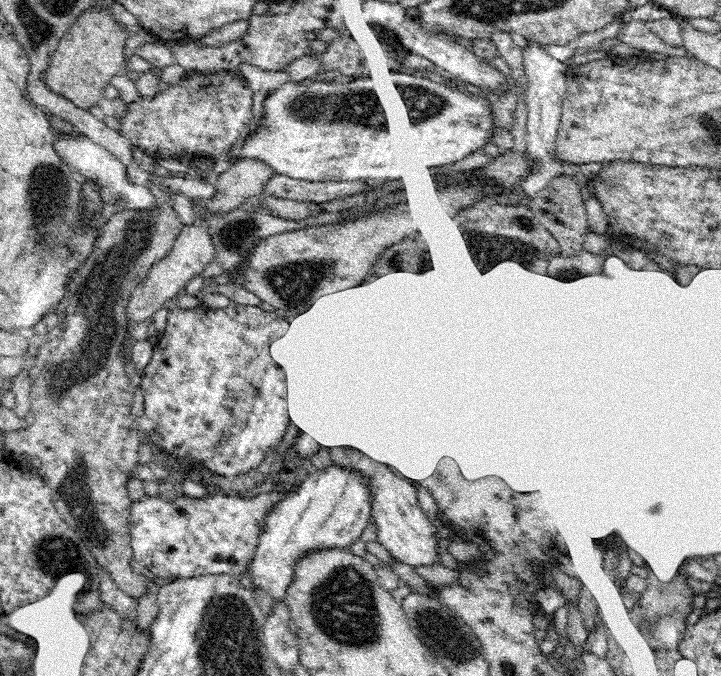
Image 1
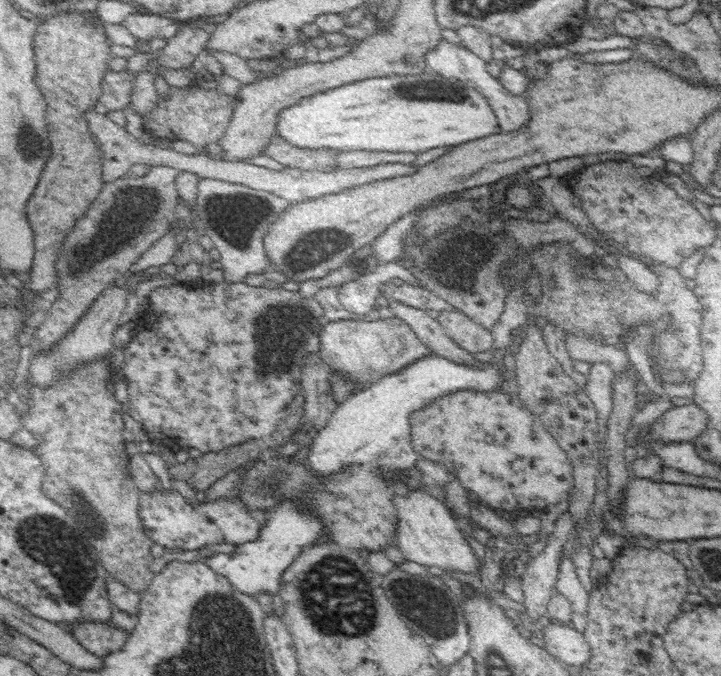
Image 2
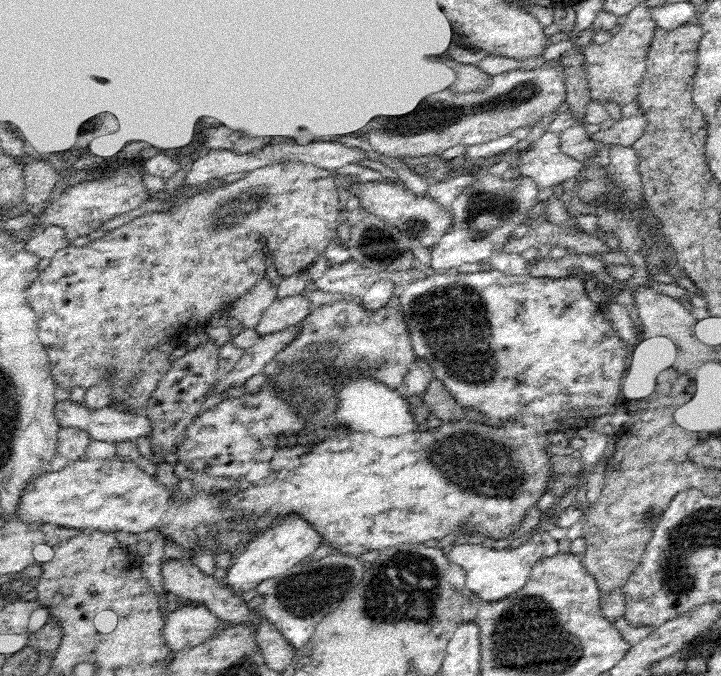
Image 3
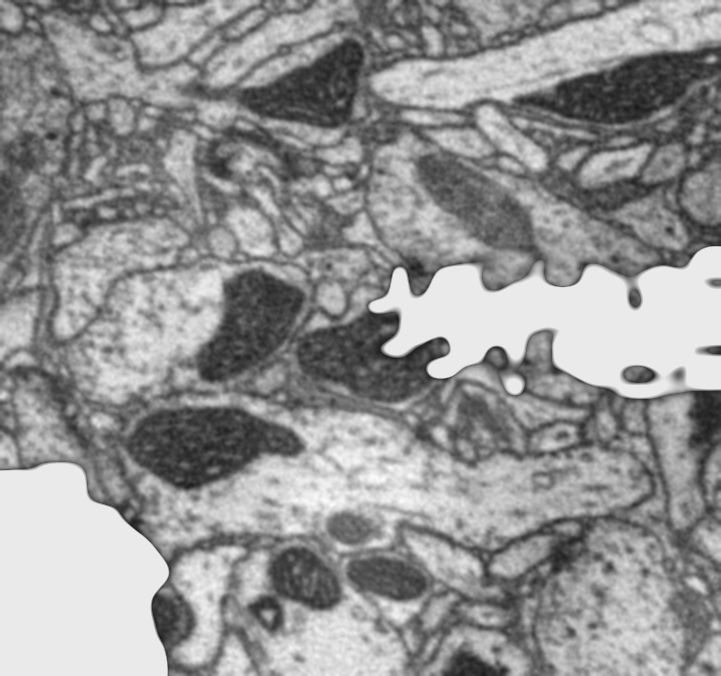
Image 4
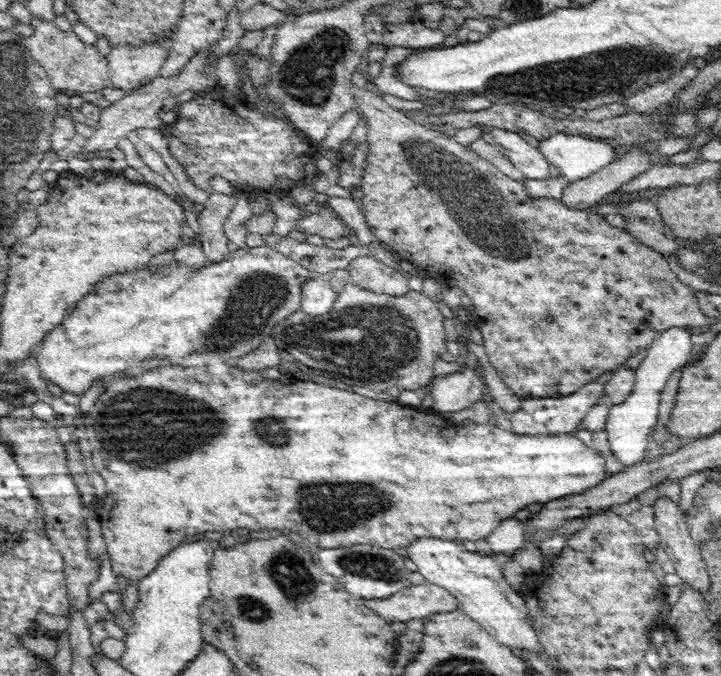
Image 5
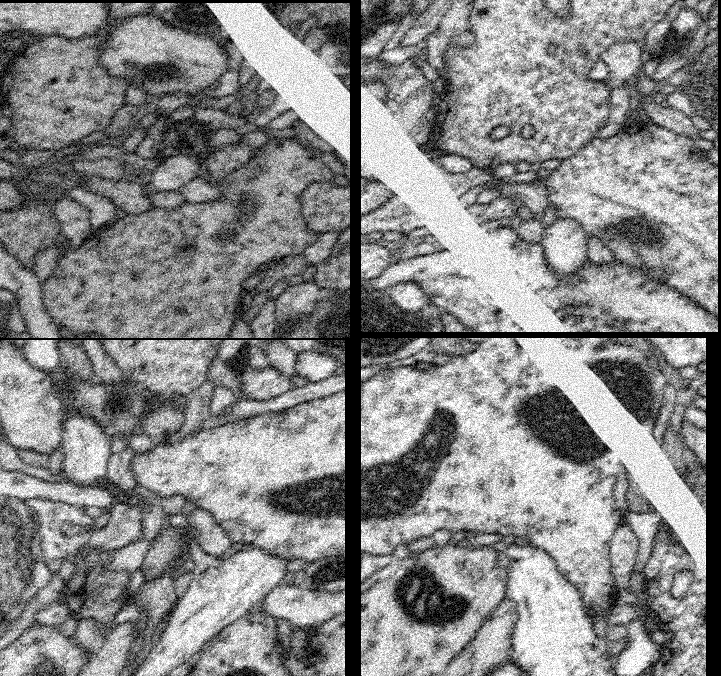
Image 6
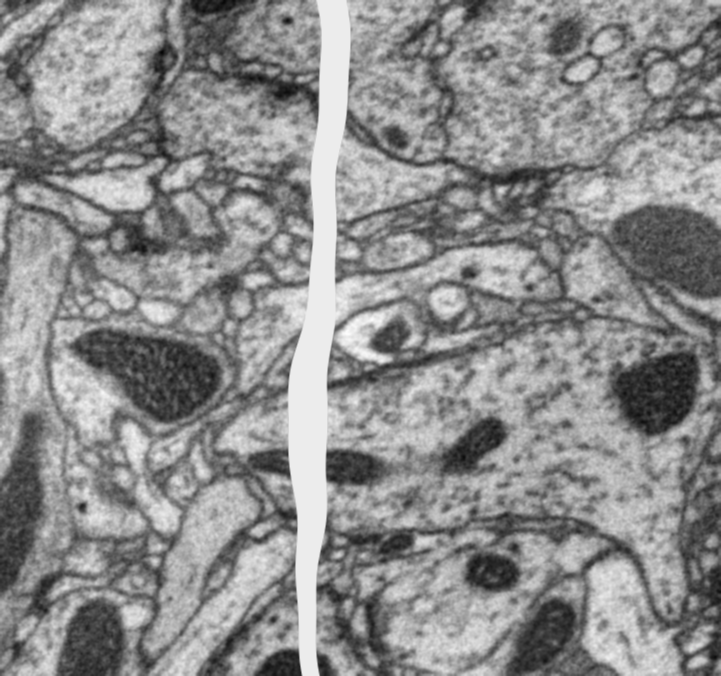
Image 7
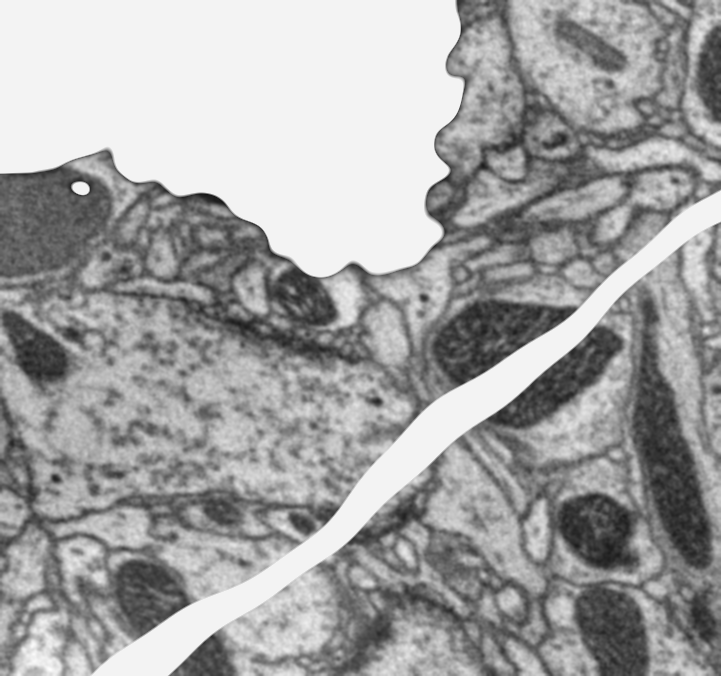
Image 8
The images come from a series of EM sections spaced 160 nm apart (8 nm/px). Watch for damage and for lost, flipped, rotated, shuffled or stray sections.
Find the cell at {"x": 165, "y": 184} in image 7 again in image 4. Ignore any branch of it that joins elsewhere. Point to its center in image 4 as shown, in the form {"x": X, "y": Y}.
{"x": 493, "y": 121}

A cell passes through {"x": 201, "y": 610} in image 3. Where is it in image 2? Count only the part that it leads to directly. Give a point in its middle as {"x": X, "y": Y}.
{"x": 566, "y": 643}

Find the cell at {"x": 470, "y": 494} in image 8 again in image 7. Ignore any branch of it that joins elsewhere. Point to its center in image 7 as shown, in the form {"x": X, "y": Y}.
{"x": 220, "y": 511}

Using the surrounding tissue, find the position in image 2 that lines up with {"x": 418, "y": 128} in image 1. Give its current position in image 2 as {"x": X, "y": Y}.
{"x": 410, "y": 132}

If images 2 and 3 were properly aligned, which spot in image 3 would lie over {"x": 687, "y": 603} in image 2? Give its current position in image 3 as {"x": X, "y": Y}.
{"x": 33, "y": 603}

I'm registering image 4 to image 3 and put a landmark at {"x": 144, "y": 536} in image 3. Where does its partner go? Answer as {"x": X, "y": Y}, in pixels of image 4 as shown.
{"x": 576, "y": 536}

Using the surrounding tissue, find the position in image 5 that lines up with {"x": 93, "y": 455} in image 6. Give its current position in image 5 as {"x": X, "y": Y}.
{"x": 594, "y": 439}

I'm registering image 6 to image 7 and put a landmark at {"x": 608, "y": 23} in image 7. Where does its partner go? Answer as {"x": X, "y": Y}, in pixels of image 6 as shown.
{"x": 598, "y": 6}

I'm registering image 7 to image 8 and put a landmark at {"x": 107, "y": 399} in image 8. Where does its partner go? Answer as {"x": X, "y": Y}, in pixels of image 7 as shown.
{"x": 622, "y": 409}

